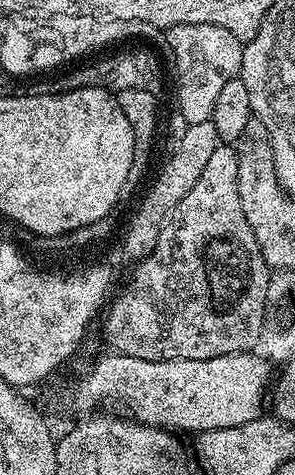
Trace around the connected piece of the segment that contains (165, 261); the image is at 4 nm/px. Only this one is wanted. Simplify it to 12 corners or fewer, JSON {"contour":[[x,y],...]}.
{"contour":[[214,148],[107,307],[138,360],[257,349],[268,274]]}

